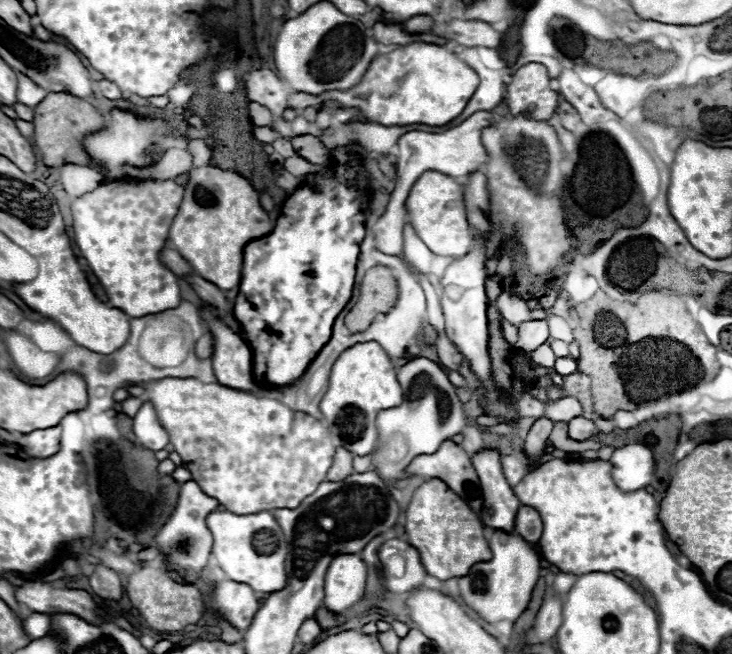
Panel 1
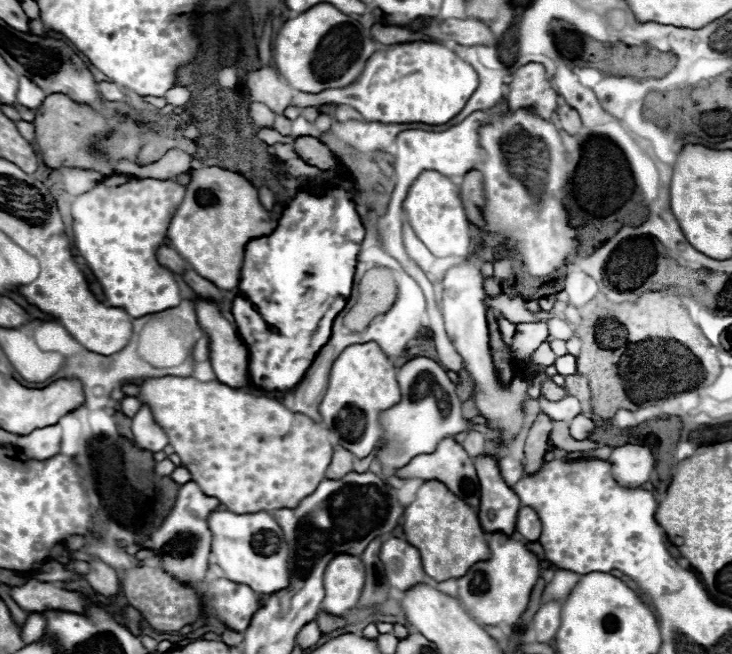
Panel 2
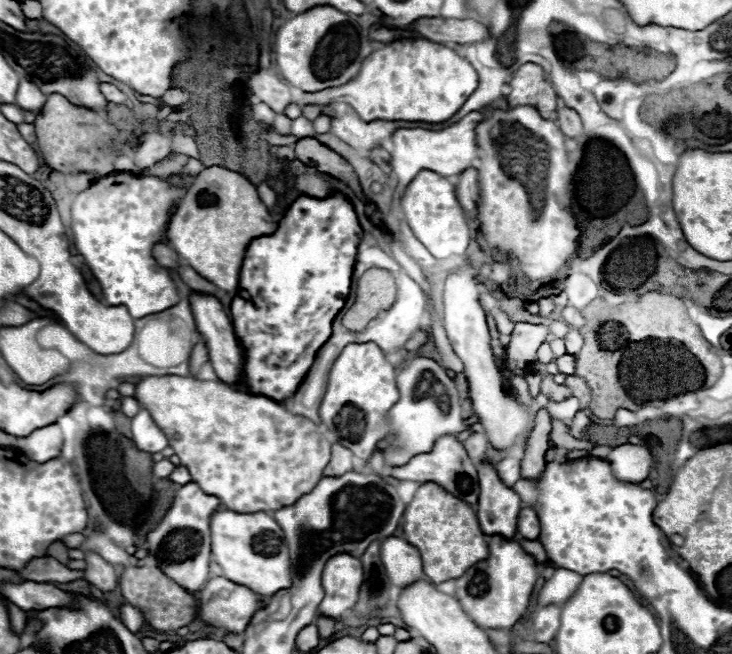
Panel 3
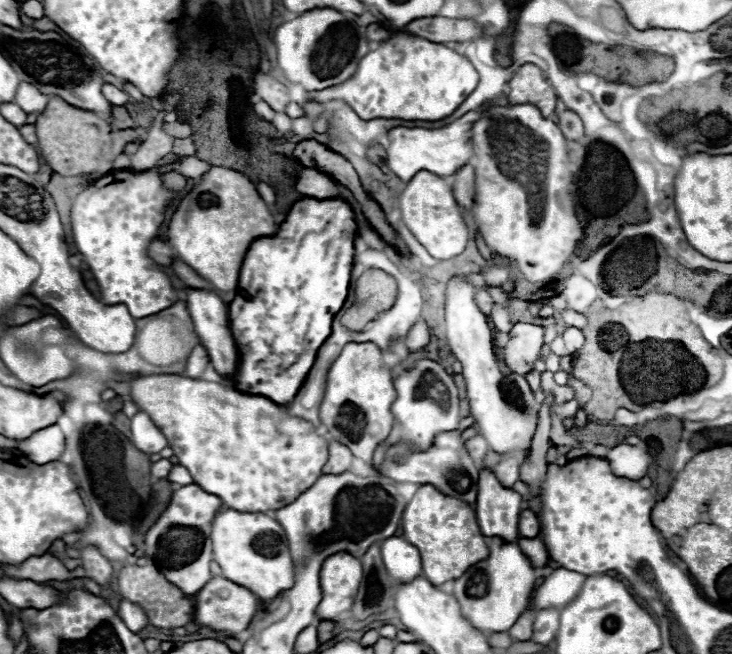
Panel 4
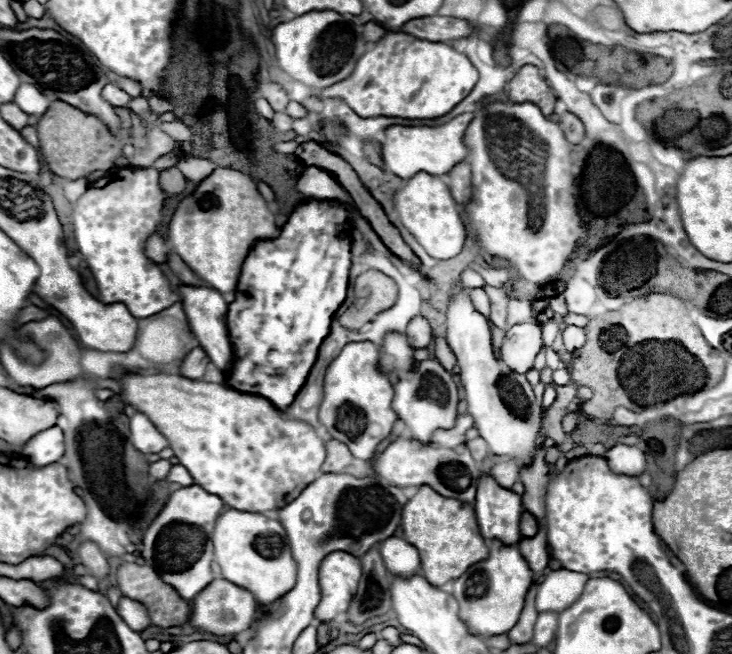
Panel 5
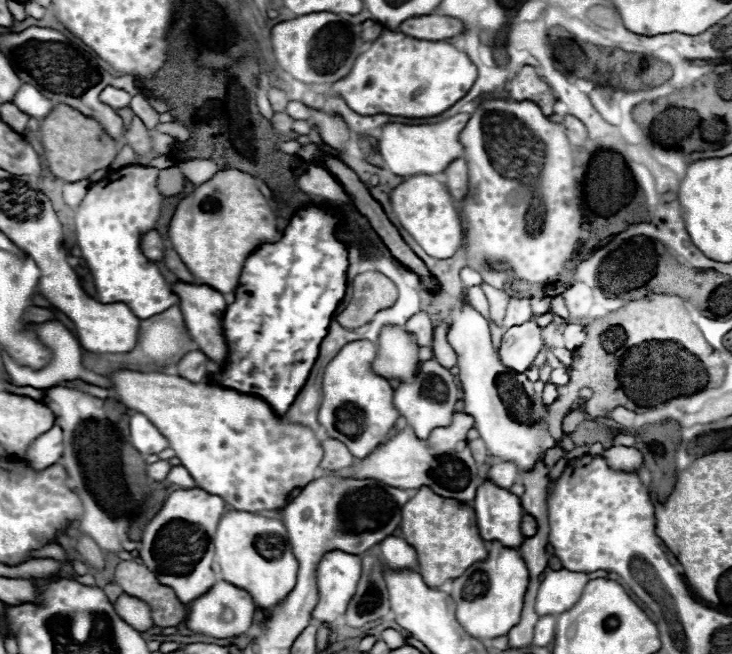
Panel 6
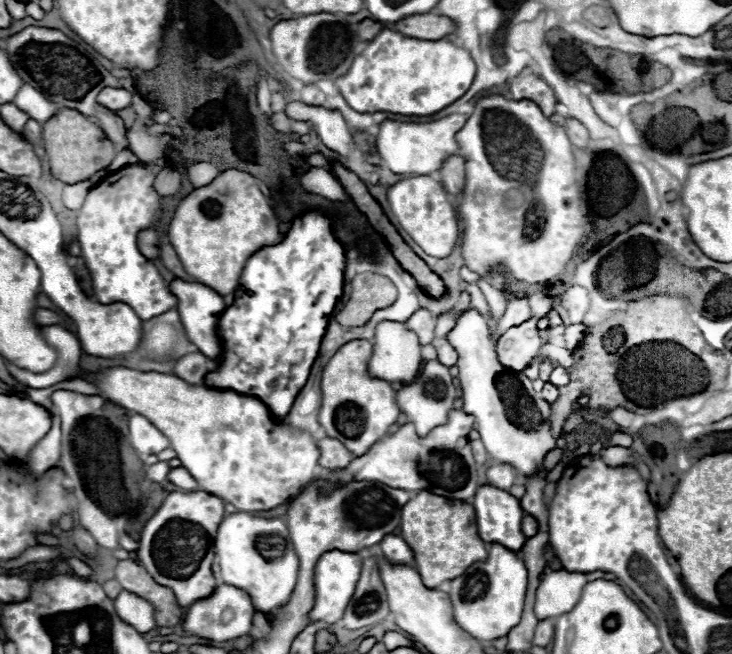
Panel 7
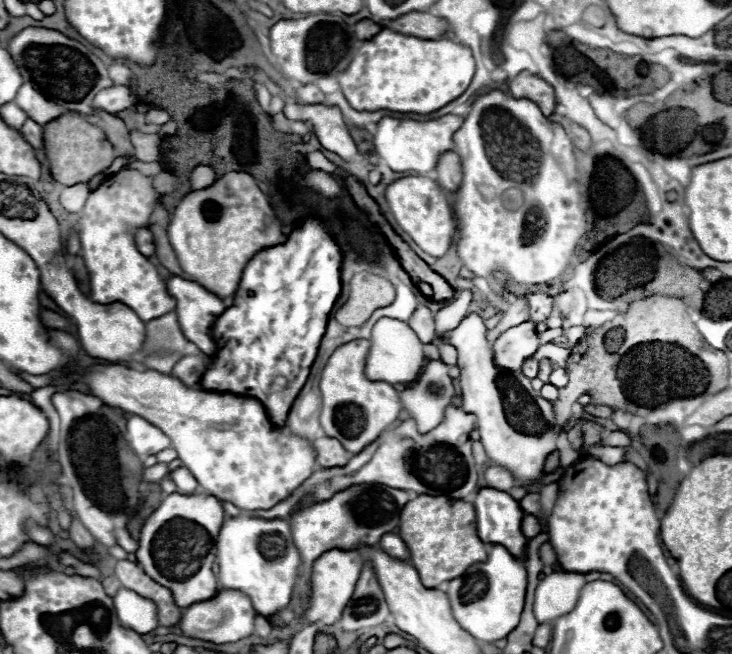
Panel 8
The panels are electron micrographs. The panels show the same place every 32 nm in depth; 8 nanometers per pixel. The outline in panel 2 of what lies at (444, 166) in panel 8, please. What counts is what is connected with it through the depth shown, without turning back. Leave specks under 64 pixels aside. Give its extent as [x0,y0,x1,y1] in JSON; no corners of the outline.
[460,170,484,228]

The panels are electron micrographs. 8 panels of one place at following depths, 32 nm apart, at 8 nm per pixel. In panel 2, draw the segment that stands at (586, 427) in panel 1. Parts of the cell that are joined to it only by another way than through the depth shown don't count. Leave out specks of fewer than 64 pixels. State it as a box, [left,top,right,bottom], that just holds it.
[570,414,594,440]

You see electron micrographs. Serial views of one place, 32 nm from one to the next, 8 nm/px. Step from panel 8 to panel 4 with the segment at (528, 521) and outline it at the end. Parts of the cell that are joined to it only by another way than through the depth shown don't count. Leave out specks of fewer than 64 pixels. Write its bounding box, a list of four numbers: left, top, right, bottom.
[518,510,540,538]

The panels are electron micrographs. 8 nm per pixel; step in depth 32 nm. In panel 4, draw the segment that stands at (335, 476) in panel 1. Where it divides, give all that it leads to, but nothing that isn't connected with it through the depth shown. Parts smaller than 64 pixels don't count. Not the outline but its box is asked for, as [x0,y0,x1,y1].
[322,440,354,474]

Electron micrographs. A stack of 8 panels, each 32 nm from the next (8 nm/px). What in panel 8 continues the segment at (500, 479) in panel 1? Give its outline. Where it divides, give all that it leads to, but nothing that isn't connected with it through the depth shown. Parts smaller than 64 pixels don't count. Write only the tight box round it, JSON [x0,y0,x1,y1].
[474,488,528,558]

